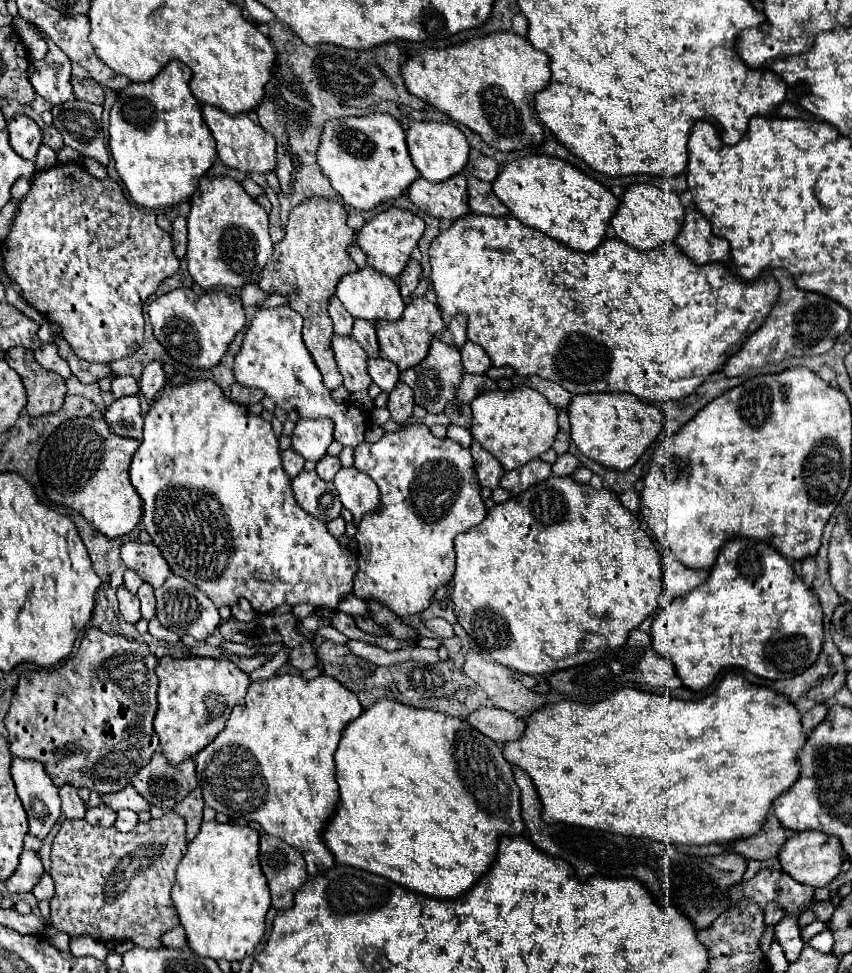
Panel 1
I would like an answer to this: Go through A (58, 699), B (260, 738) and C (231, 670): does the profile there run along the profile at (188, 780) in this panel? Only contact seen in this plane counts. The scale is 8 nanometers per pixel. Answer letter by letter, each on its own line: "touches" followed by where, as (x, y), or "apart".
A: touches (144, 766)
B: touches (195, 771)
C: touches (170, 761)

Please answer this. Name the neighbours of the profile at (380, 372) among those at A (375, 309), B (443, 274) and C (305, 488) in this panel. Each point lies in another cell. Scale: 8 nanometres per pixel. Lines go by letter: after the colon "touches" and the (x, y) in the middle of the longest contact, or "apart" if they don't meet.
A: apart
B: apart
C: apart

